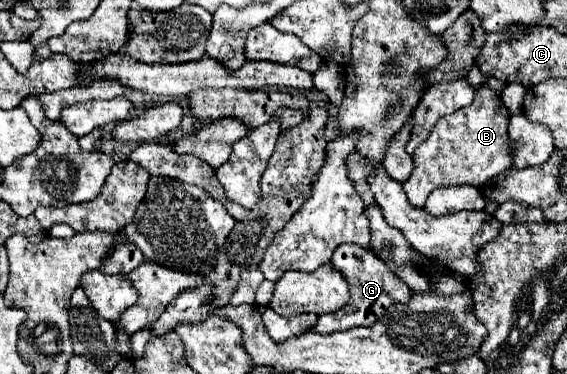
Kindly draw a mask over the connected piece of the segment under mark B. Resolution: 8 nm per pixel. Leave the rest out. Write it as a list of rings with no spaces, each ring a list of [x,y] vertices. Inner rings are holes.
[[[487,85],[477,89],[471,105],[439,119],[429,137],[415,149],[415,169],[409,181],[403,183],[403,189],[411,199],[411,205],[423,207],[429,193],[437,187],[481,187],[493,175],[511,169],[511,143],[507,143],[507,125],[509,113],[501,101],[501,95],[497,95]]]

